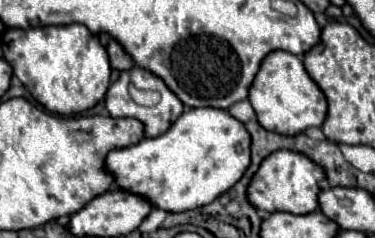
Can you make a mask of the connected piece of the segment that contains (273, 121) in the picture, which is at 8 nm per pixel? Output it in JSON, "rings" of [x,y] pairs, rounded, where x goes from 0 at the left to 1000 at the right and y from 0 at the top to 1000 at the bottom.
{"rings":[[[755,210],[723,218],[701,252],[664,370],[664,429],[680,454],[691,521],[717,555],[744,555],[755,571],[787,571],[808,546],[851,538],[872,496],[872,412],[808,286],[808,252]]]}

